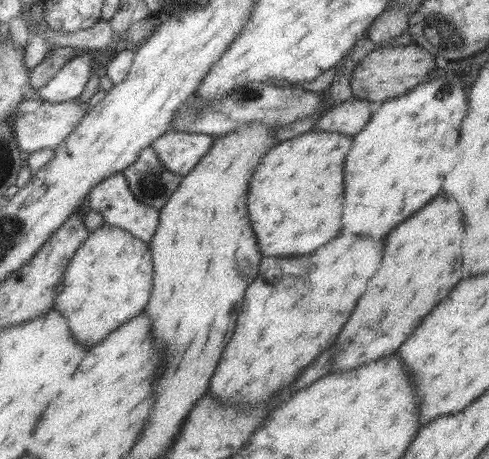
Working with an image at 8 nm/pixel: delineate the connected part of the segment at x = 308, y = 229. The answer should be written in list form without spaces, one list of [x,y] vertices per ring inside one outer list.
[[[309,131],[290,140],[274,144],[255,165],[247,194],[247,216],[263,256],[293,256],[307,254],[329,242],[339,232],[341,202],[343,202],[343,160],[351,150],[351,136],[333,132]]]

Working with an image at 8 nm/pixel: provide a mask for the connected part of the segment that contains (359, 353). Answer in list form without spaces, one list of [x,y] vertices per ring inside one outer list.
[[[443,196],[431,200],[385,238],[381,268],[371,276],[365,292],[351,312],[351,318],[343,324],[341,334],[335,340],[329,372],[335,372],[337,368],[355,368],[389,356],[403,344],[421,318],[429,314],[429,310],[459,282],[461,238],[463,224],[459,220],[459,210],[449,200],[443,200]]]

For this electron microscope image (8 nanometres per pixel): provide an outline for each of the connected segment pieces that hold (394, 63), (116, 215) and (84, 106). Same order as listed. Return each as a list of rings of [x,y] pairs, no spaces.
[[[415,42],[397,45],[385,44],[369,51],[351,70],[350,89],[355,98],[369,102],[385,102],[395,96],[401,96],[409,90],[413,90],[417,84],[421,84],[427,74],[435,68],[433,56],[427,54],[423,48],[419,48]]]
[[[114,172],[112,176],[95,184],[95,186],[89,190],[84,209],[91,206],[97,212],[101,212],[104,224],[123,228],[123,230],[127,230],[133,238],[145,242],[144,244],[149,244],[150,238],[153,236],[155,229],[157,228],[159,209],[151,208],[145,206],[145,204],[141,204],[141,202],[137,202],[135,196],[133,196],[131,190],[129,190],[128,183],[120,172]]]
[[[31,98],[17,103],[17,109],[10,118],[10,126],[17,148],[23,153],[35,152],[35,150],[43,148],[54,150],[71,133],[89,108],[91,106],[88,106],[87,101],[82,102],[78,98],[65,100],[59,104],[45,102],[39,98]]]

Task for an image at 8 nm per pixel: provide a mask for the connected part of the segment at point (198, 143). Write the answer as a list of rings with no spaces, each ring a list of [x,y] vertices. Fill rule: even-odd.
[[[167,130],[149,146],[165,170],[182,178],[209,152],[214,140],[208,134]]]

